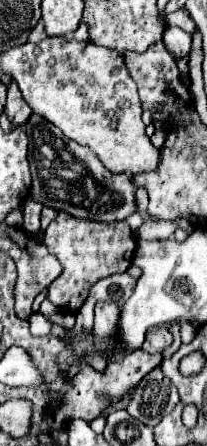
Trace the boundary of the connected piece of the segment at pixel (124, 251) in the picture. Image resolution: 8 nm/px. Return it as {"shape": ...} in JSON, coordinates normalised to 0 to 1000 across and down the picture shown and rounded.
{"shape":[[[285,473],[275,487],[217,513],[217,549],[237,563],[295,585],[304,612],[227,643],[227,670],[314,697],[382,697],[401,684],[430,643],[478,626],[556,612],[604,612],[643,585],[643,567],[662,554],[652,527],[604,496],[575,500],[449,500],[362,491],[314,473]]]}

